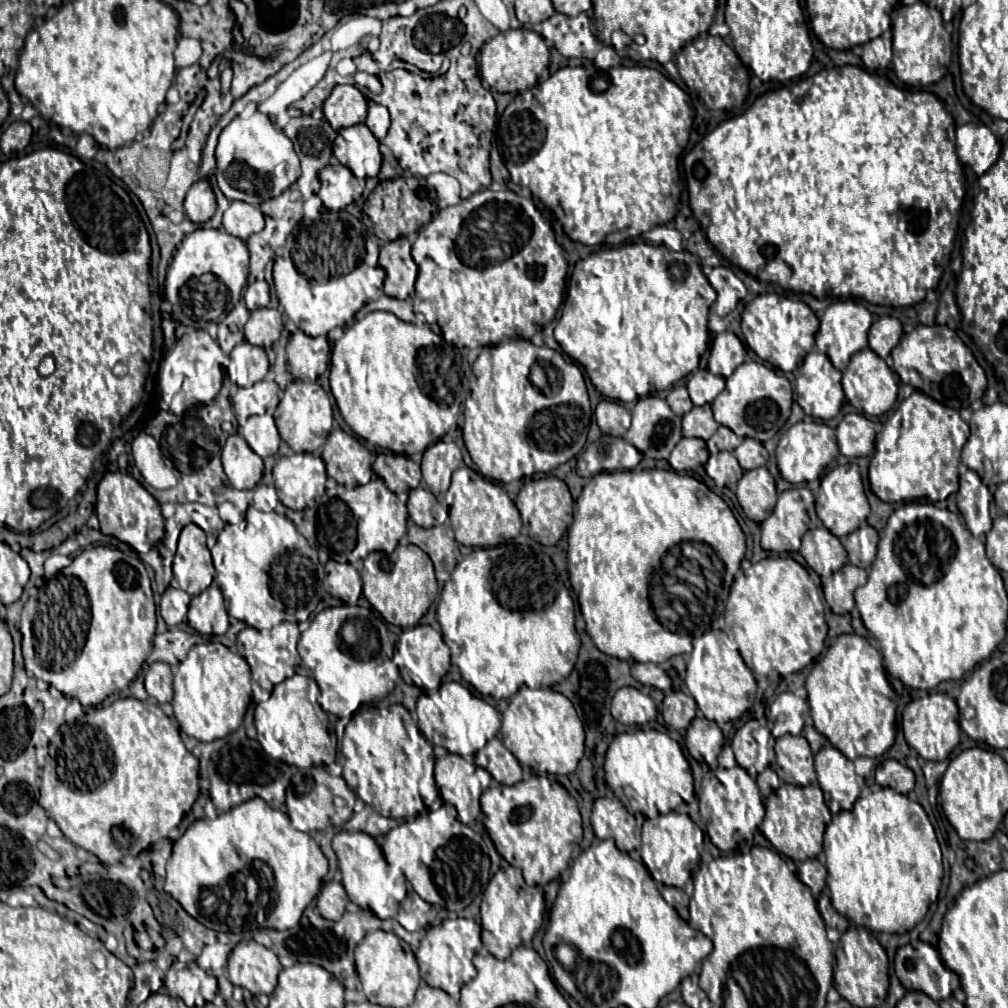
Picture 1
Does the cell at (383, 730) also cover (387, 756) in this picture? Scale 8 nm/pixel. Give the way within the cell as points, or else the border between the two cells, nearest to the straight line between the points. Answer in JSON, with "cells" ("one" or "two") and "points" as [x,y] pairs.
{"cells":"one","points":[[381,742]]}

